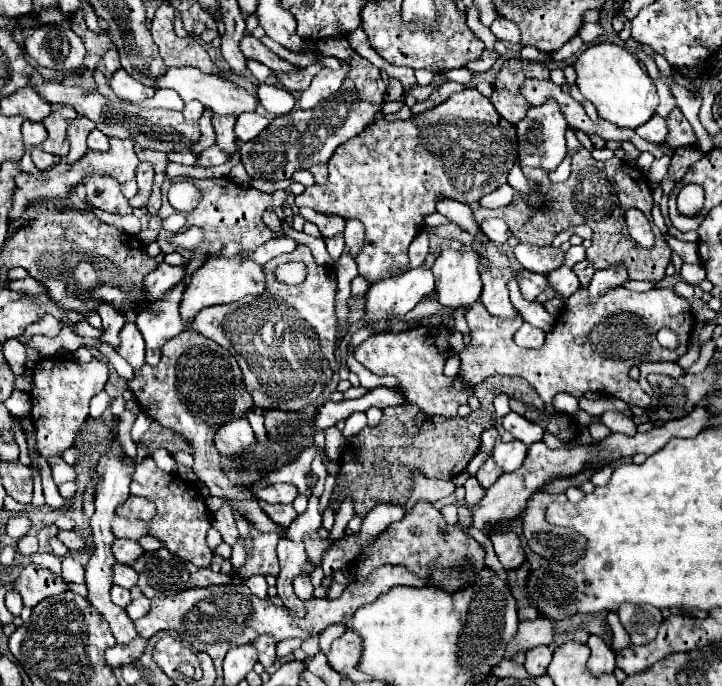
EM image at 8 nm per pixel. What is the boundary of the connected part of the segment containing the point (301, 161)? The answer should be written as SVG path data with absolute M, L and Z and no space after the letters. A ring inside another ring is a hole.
M346 37L320 41L318 49L324 56L340 57L350 63L350 77L344 81L340 91L336 91L336 95L330 95L320 105L308 111L294 109L286 115L280 115L280 119L274 119L256 141L248 141L242 145L242 165L252 179L292 179L292 175L300 169L310 169L316 163L328 163L338 145L358 135L366 125L374 121L374 115L380 111L386 91L384 81L380 79L380 69L374 67L368 59L354 53Z

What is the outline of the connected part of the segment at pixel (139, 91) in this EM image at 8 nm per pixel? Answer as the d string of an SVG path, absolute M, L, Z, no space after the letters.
M118 69L112 75L110 87L124 101L144 101L144 99L152 99L154 97L154 89L152 87L140 83L132 75L128 75L124 69Z

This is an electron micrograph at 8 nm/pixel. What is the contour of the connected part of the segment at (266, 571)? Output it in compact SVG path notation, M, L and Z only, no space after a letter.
M250 527L252 549L246 553L244 565L238 569L240 579L248 579L252 575L274 575L278 577L280 565L276 557L276 543L280 533L262 533L256 527Z

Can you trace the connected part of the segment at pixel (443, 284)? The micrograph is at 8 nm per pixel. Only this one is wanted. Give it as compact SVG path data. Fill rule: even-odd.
M444 249L432 271L436 275L436 291L438 301L448 307L468 307L472 305L482 291L482 281L478 273L478 255L470 251Z

